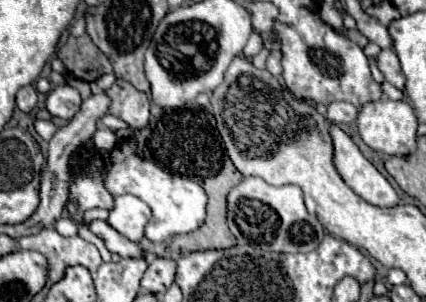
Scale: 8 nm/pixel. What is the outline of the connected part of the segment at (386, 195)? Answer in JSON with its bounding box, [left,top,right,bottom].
[330,126,398,208]

